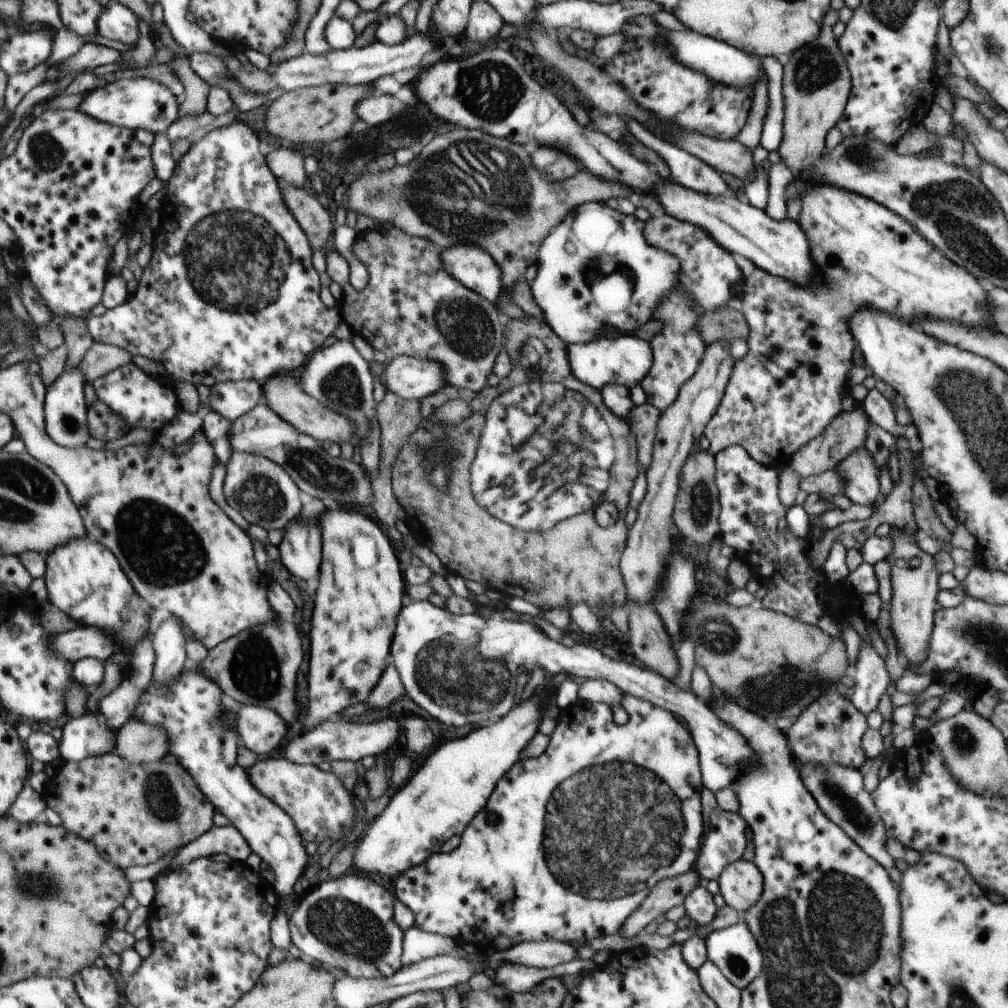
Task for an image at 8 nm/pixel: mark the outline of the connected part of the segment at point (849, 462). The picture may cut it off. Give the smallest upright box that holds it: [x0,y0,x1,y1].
[835,448,880,507]

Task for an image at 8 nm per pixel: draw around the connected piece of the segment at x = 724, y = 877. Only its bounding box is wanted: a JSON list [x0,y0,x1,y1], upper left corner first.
[717,859,765,914]

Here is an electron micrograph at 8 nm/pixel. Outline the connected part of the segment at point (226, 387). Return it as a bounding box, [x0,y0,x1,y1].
[210,380,264,421]

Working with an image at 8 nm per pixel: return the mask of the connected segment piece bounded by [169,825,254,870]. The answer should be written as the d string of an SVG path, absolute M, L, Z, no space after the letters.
M234 825L215 826L202 838L178 851L176 860L172 862L172 866L169 868L178 870L178 868L184 868L186 864L200 860L200 858L210 858L216 854L228 854L232 859L246 861L252 856L252 852L254 853L254 849L238 827Z

